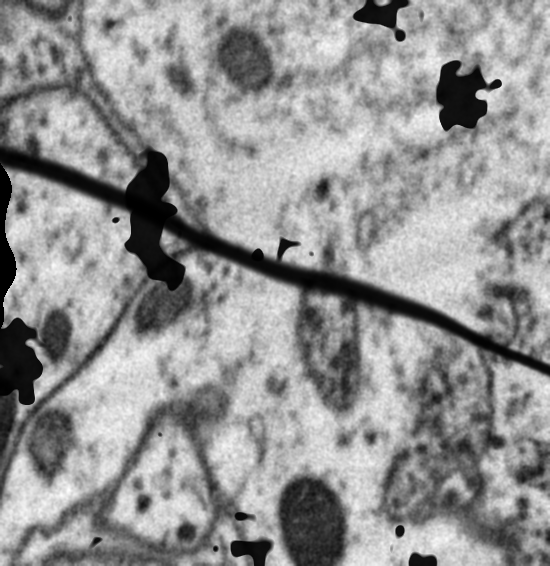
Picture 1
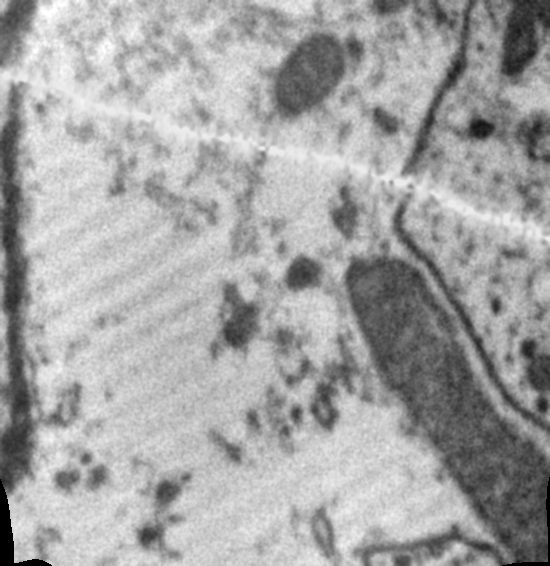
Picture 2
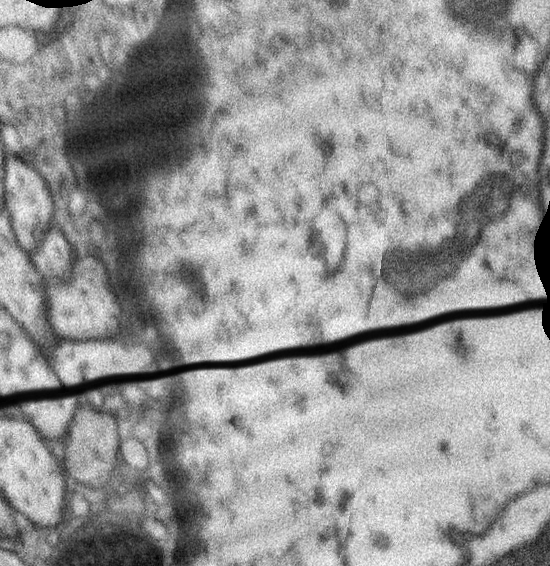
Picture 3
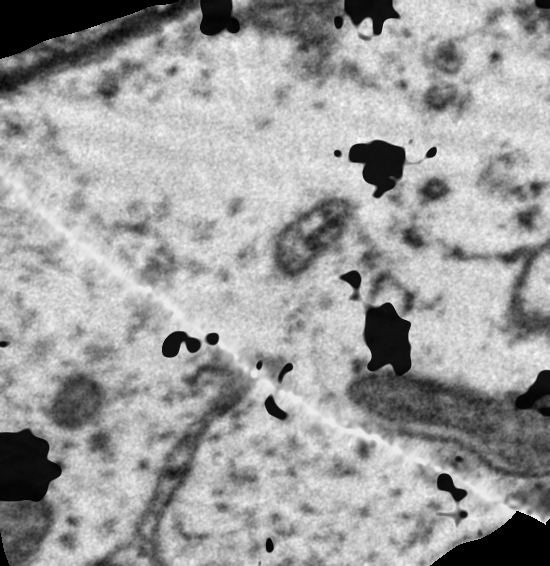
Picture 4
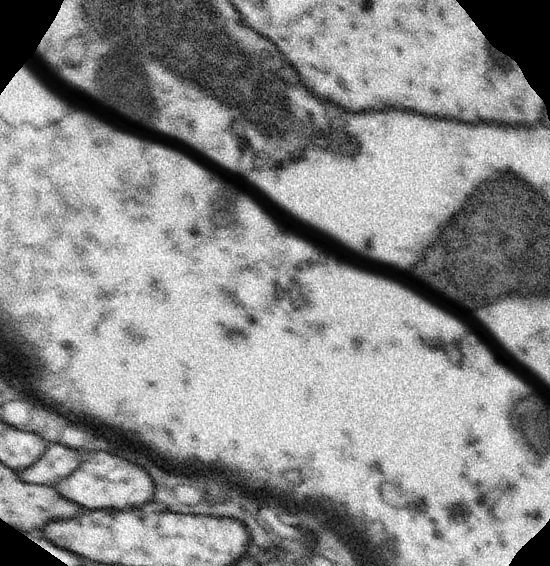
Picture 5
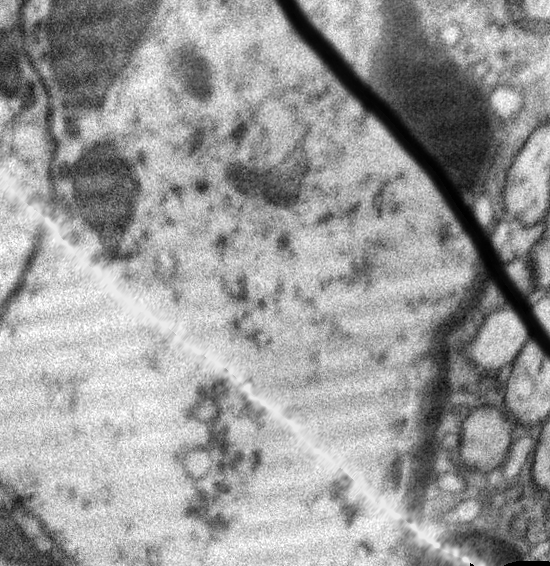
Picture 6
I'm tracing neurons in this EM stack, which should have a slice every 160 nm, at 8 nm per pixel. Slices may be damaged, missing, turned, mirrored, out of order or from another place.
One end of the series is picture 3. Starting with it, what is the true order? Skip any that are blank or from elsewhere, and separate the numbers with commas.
3, 6, 5, 2, 4, 1

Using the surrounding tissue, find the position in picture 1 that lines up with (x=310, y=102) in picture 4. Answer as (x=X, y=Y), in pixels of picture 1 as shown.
(x=440, y=367)

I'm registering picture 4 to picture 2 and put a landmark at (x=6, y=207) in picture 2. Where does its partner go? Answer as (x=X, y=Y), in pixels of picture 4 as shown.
(x=101, y=64)

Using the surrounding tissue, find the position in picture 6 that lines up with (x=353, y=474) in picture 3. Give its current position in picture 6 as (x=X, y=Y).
(x=193, y=471)

